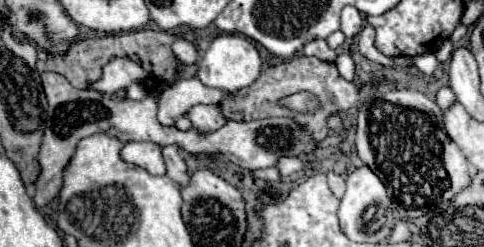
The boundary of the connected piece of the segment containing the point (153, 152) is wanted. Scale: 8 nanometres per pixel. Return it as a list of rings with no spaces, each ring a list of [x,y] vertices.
[[[150,141],[126,143],[126,147],[122,149],[122,159],[146,169],[152,175],[166,173],[166,165],[162,159],[162,147],[158,143],[150,143]]]

